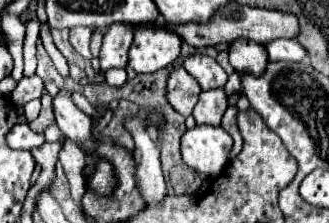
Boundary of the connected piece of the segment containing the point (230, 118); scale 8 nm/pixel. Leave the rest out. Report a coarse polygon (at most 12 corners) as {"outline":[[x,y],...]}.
{"outline":[[229,107],[221,127],[233,137],[229,162],[241,151],[237,109]]}

